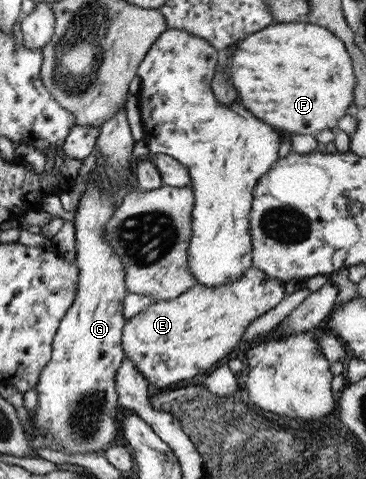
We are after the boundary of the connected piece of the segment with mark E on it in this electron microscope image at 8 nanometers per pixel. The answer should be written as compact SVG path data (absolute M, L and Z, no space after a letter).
M249 266L239 278L223 286L207 287L196 283L176 298L154 301L146 310L139 311L137 315L123 324L121 347L124 358L130 359L134 368L137 368L137 371L146 379L151 391L157 387L163 389L181 379L195 377L207 371L211 366L224 362L228 356L233 354L247 326L269 311L271 307L275 307L287 295L284 283Z

